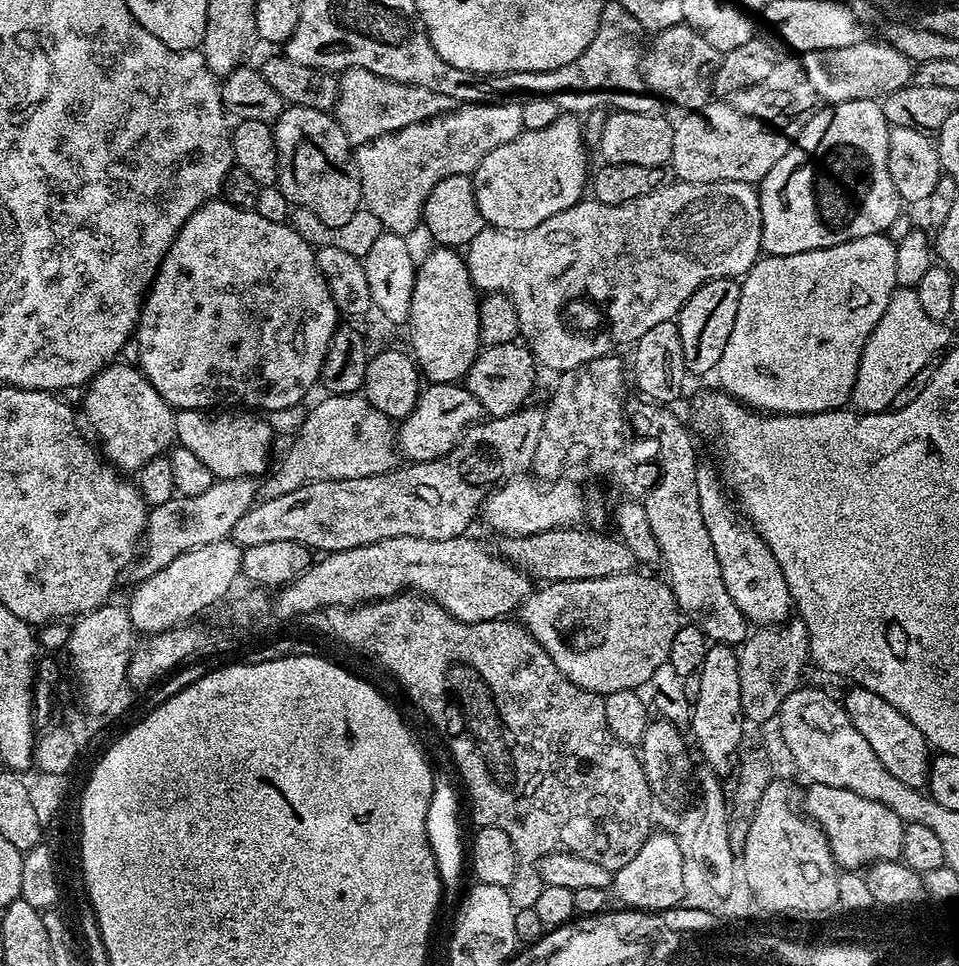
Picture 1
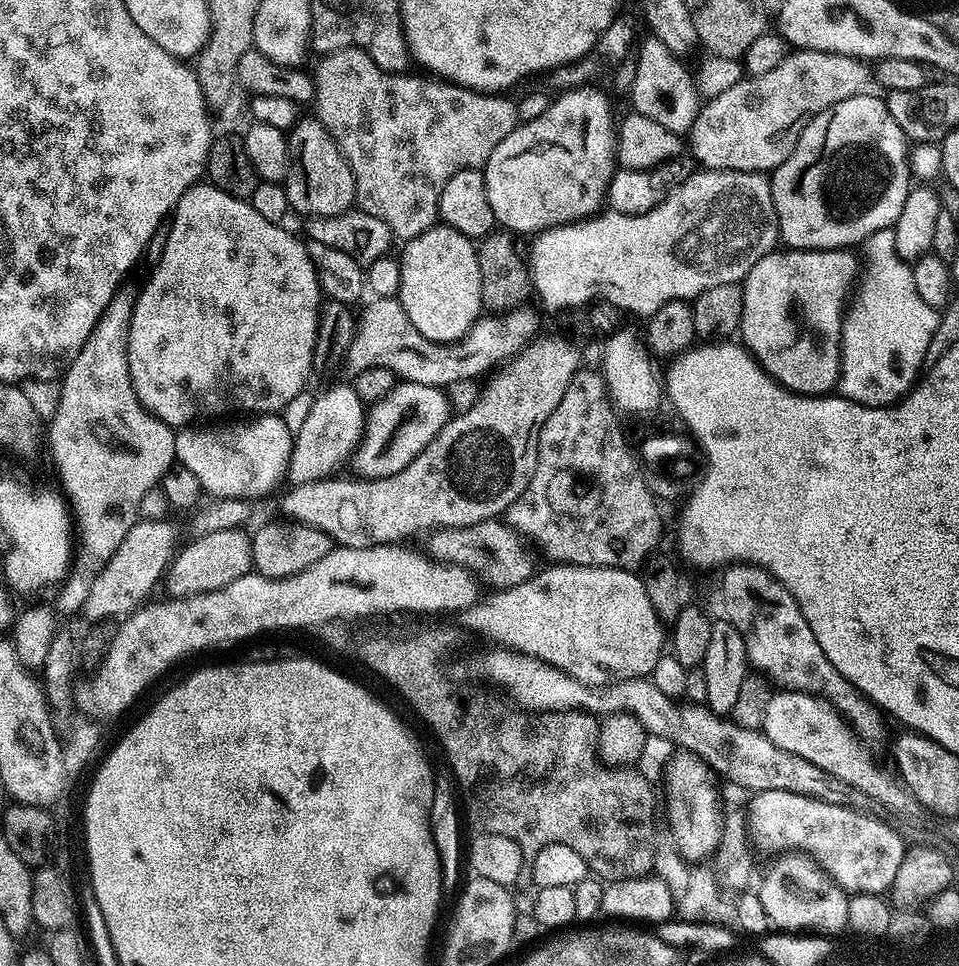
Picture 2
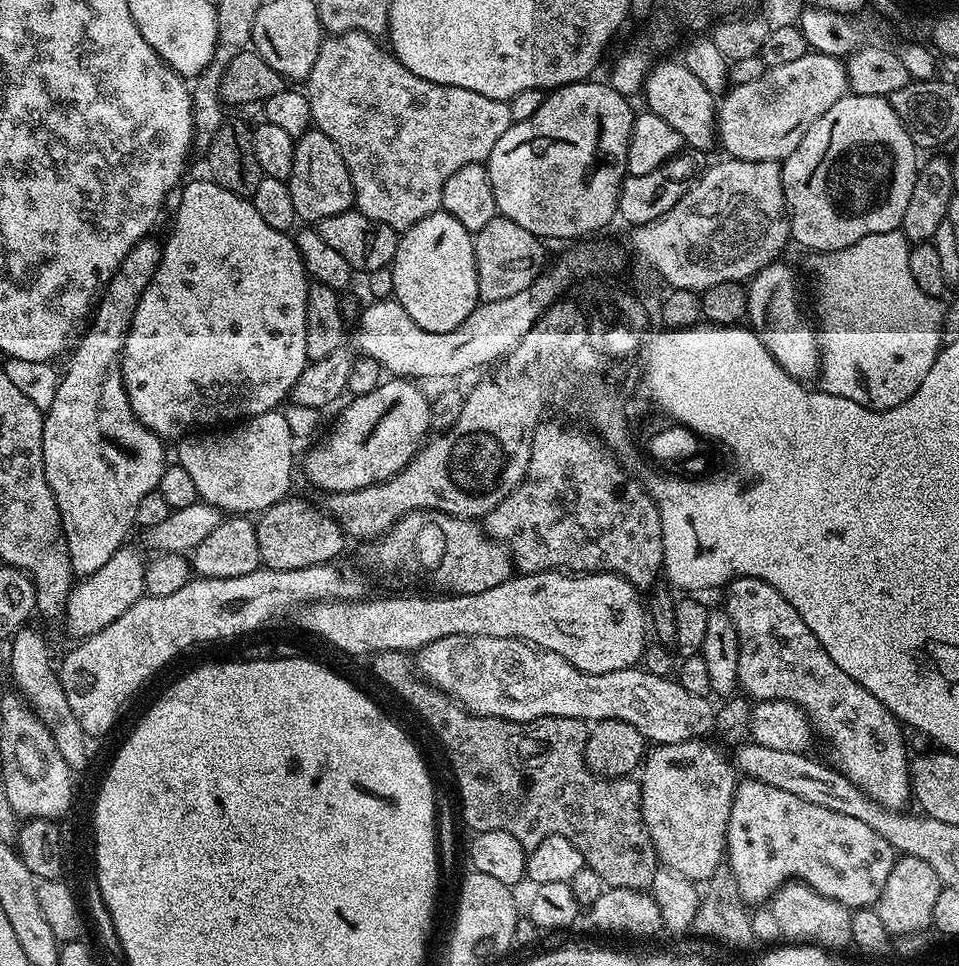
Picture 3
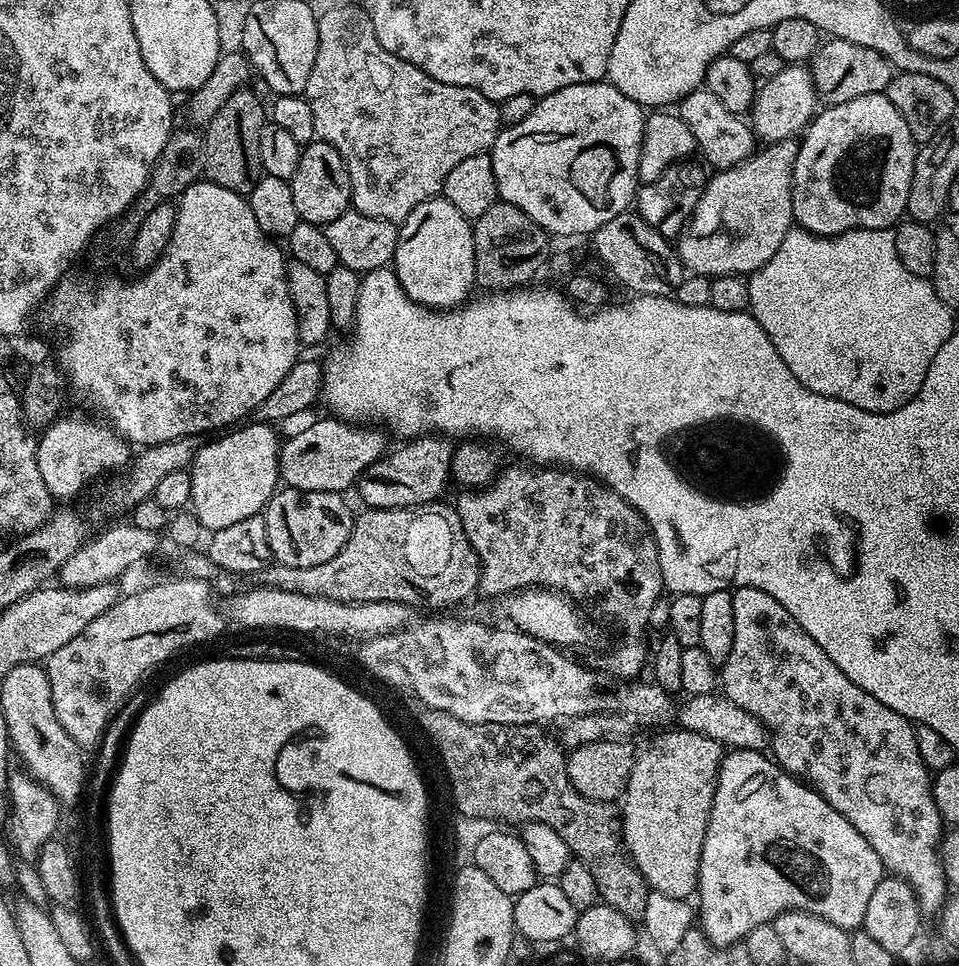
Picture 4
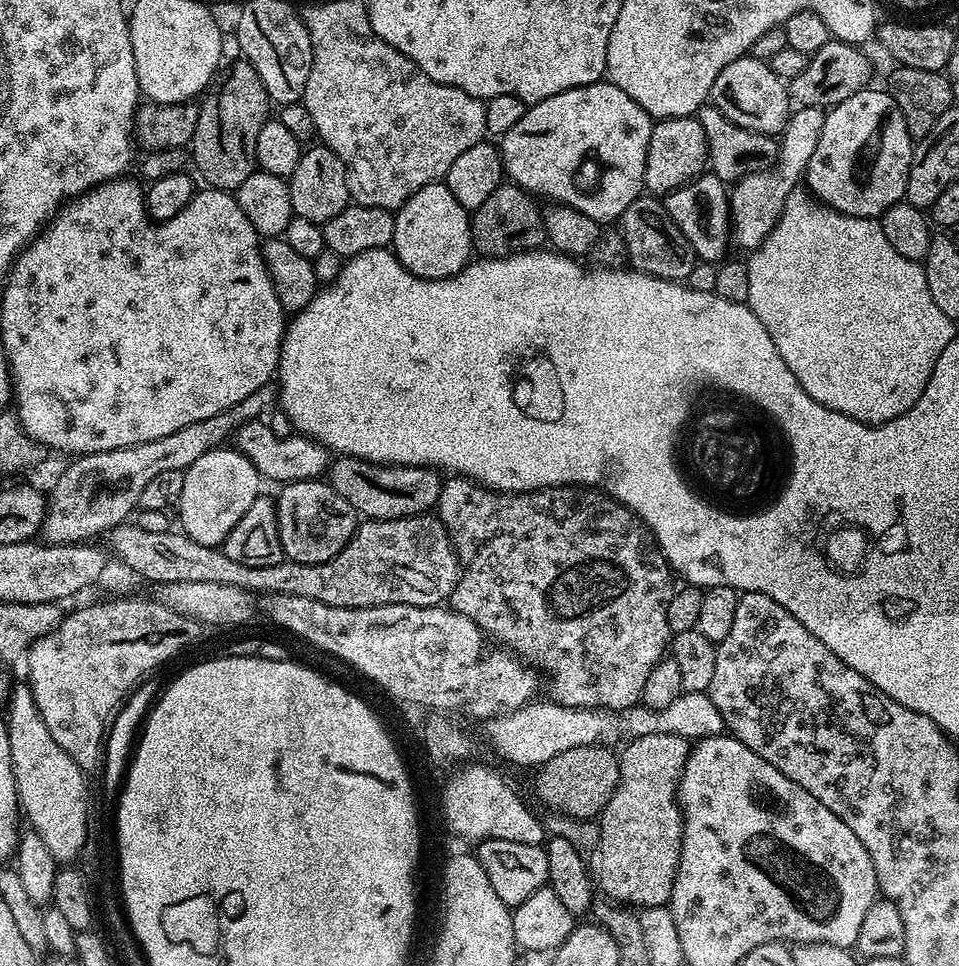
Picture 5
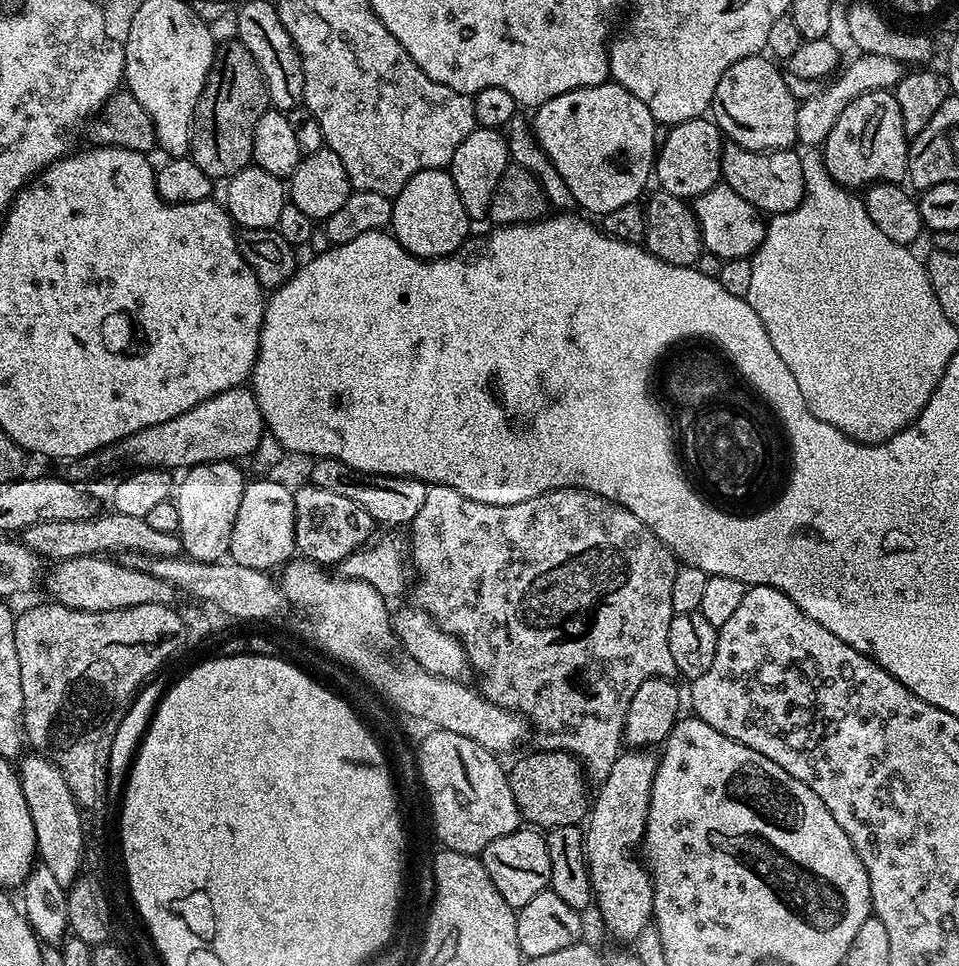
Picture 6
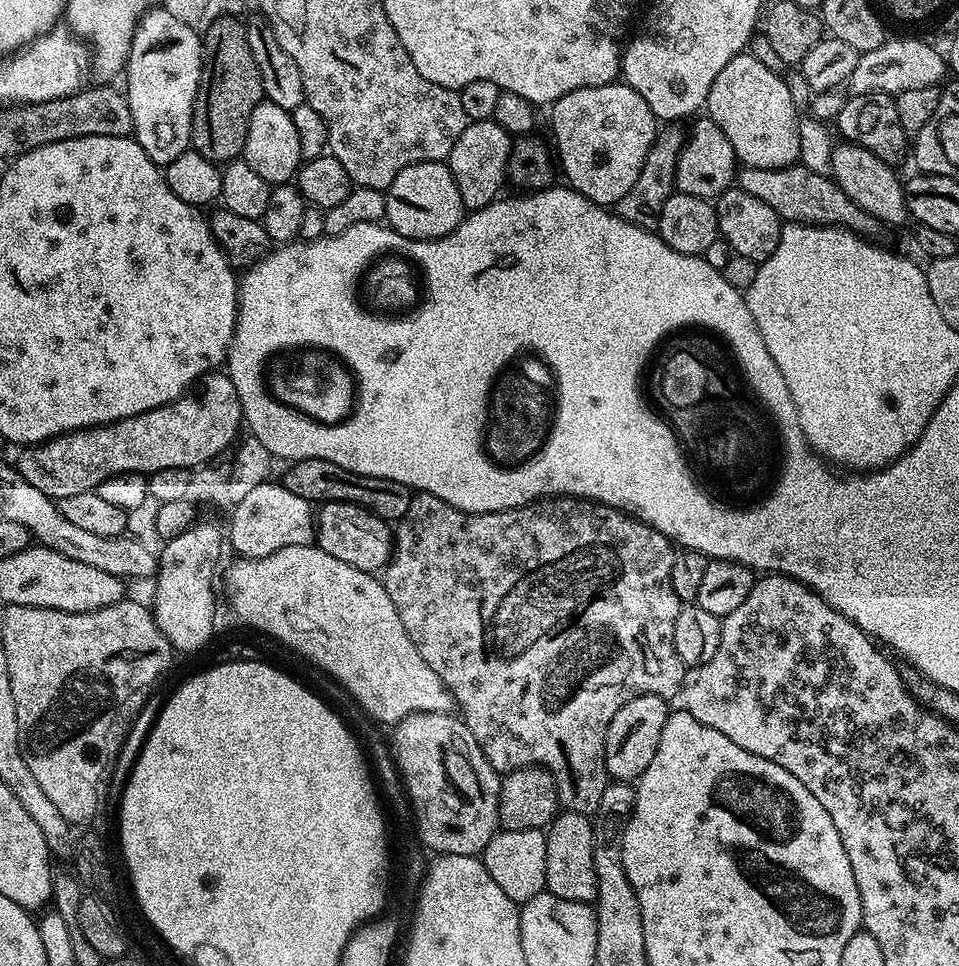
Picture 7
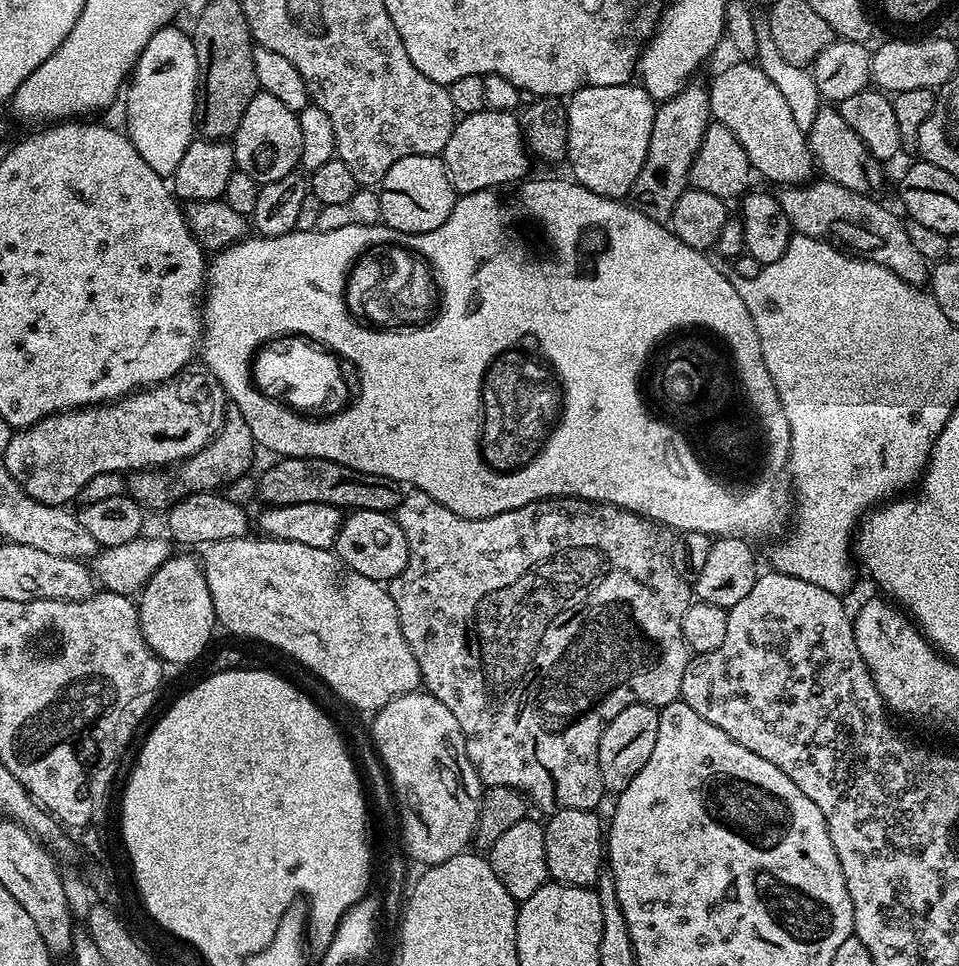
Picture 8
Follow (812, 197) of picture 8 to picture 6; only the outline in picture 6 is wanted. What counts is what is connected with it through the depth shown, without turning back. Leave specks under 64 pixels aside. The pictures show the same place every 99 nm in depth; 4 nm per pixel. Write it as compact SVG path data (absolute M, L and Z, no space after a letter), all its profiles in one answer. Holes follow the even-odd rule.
M725 143L720 174L723 183L728 184L734 194L742 194L746 202L750 202L764 214L794 210L804 197L800 152L792 148L784 148L781 152L751 152L737 144Z

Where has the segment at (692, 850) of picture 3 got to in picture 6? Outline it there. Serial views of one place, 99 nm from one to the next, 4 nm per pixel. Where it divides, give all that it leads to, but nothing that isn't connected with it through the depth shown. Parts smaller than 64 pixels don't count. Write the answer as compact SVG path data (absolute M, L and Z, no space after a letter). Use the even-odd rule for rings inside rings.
M624 750L614 762L610 774L599 781L600 793L595 793L586 817L584 833L584 859L588 862L588 877L592 883L594 904L600 907L600 916L604 919L604 928L612 932L616 940L634 942L639 938L640 931L650 924L652 919L652 877L648 875L645 865L632 857L638 845L644 839L644 827L650 806L650 790L654 782L654 774L658 763L655 755L648 750Z

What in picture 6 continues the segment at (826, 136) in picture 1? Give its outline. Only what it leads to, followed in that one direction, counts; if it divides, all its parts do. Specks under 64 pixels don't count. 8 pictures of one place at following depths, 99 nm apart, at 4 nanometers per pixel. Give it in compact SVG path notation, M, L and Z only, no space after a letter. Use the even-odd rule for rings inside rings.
M885 90L854 98L854 102L838 114L838 122L834 122L825 138L822 151L830 178L843 188L860 190L881 182L903 181L908 174L909 147L910 137L902 126L902 110L898 110L895 95Z

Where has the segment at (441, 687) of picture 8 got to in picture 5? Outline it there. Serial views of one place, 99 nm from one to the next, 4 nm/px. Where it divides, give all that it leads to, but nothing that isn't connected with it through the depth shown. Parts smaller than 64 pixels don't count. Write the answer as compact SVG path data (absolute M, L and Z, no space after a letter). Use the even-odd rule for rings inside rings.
M453 475L440 485L440 497L434 509L452 538L462 571L458 586L453 590L450 604L455 611L470 618L484 635L497 645L511 648L517 656L535 662L552 675L552 696L555 703L566 708L609 708L611 712L637 707L641 703L646 677L659 660L665 659L670 648L670 633L666 622L666 606L674 591L674 573L668 567L668 559L660 551L652 531L637 518L625 504L613 500L607 492L587 486L540 488L537 492L496 492L493 488L469 480L466 476Z

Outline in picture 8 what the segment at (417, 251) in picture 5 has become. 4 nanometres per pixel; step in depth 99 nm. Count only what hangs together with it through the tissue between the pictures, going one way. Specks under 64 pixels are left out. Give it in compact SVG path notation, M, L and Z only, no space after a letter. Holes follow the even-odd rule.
M407 156L394 162L394 166L386 170L378 191L381 221L406 234L426 234L430 230L438 230L438 226L450 218L458 199L440 156Z

